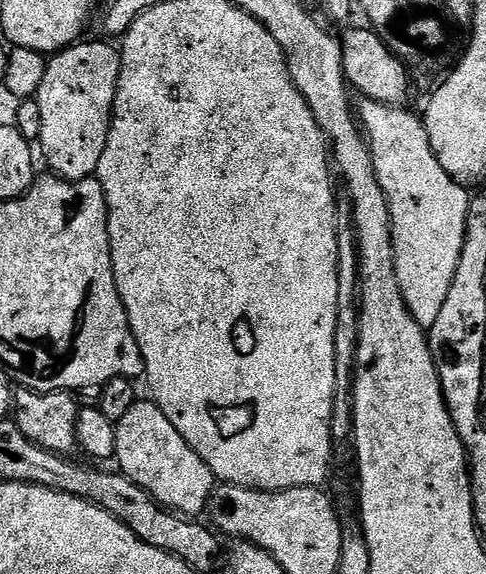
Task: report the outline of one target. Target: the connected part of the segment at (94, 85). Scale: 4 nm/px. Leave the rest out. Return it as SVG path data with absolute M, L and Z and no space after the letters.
M88 40L61 49L49 60L46 79L42 79L42 87L34 98L38 111L42 111L39 148L44 148L44 157L52 168L49 170L65 181L81 181L95 174L98 159L106 151L118 91L119 48L107 40Z

